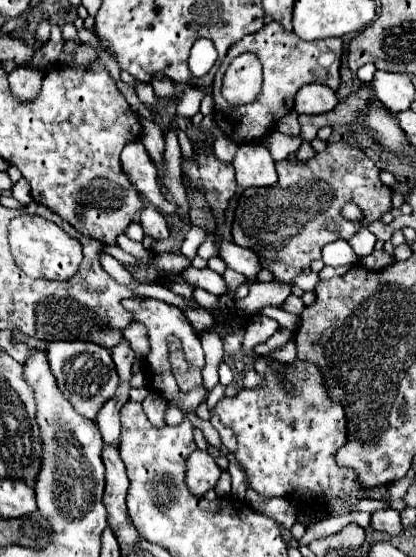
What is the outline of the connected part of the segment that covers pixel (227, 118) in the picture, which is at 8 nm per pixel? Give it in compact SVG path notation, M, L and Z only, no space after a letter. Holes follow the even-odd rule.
M268 23L264 25L258 33L246 35L246 39L234 43L230 47L226 59L222 61L214 83L212 83L212 97L214 97L214 123L222 129L222 133L232 139L236 145L246 145L246 143L256 143L266 135L266 131L272 131L276 123L288 115L294 107L294 95L298 89L306 83L326 83L332 89L338 89L340 85L340 55L342 55L342 39L340 37L330 37L330 39L318 39L318 41L302 41L298 35L284 31L278 23ZM242 53L254 53L258 61L262 63L264 69L264 85L262 93L256 103L250 105L240 105L232 107L220 93L222 85L222 75L224 69L230 65L230 61Z

